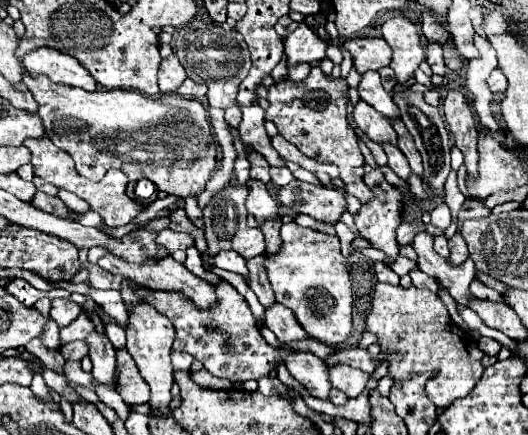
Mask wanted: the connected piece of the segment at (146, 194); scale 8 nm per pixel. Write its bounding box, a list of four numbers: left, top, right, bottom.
[133,180,155,204]

